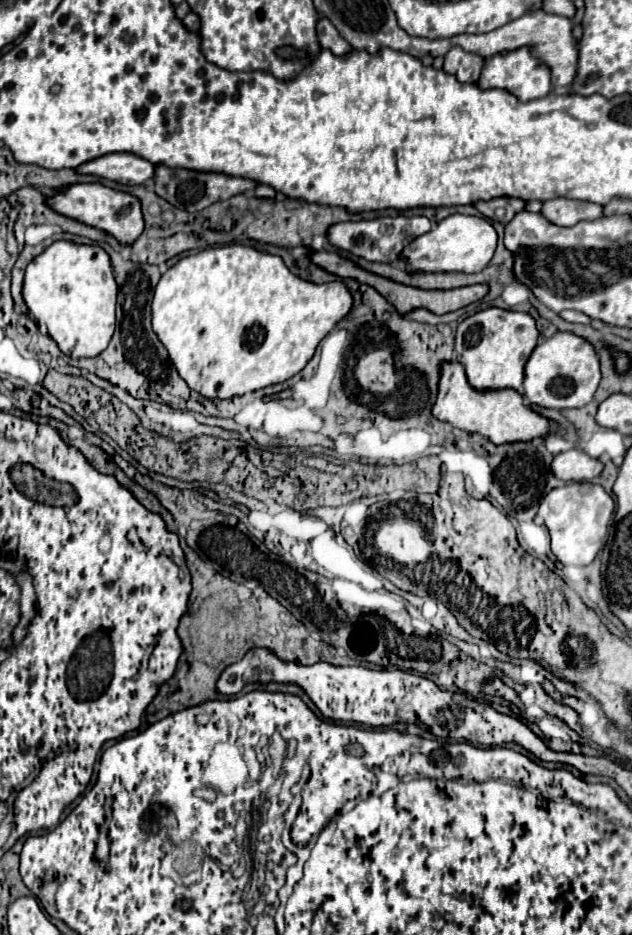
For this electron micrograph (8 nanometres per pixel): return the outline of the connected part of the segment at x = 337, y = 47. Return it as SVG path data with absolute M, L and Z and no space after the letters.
M323 17L319 19L317 35L319 35L321 47L329 49L333 55L345 55L351 51L351 45L339 35L339 31L335 31L335 27L329 19L323 19Z

